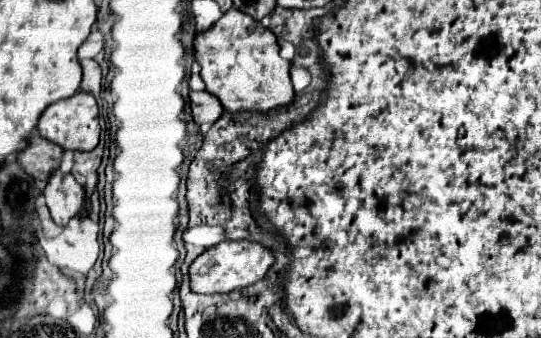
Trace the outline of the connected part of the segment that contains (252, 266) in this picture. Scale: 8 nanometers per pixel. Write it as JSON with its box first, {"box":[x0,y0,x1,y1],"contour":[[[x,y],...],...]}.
{"box":[190,241,274,293],"contour":[[[222,241],[190,265],[190,287],[194,293],[228,293],[234,289],[248,287],[266,277],[268,269],[274,265],[274,253],[262,243],[256,241]]]}

